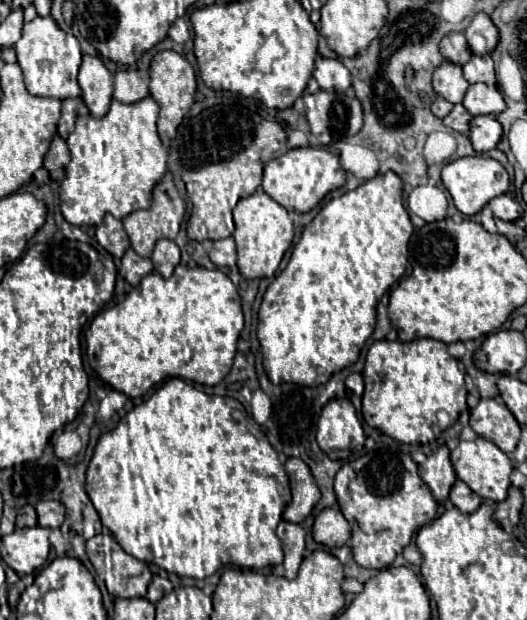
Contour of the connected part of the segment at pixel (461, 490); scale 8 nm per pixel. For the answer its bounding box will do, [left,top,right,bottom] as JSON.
[451,480,481,514]

